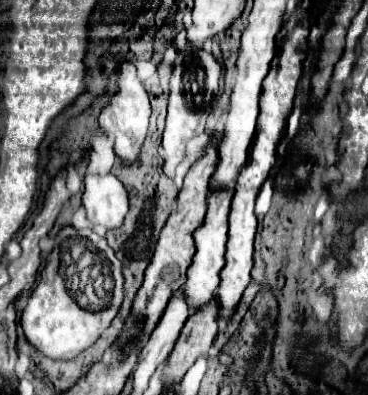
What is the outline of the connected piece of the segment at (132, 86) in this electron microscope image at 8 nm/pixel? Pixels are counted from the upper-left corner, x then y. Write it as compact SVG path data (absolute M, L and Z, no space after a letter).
M119 62L117 68L117 92L109 98L109 104L101 110L99 116L99 126L115 136L115 152L117 156L125 162L131 164L133 160L139 158L141 152L141 144L147 136L147 128L149 128L149 116L151 116L151 104L149 104L149 96L141 84L141 80L137 78L137 70L131 62Z

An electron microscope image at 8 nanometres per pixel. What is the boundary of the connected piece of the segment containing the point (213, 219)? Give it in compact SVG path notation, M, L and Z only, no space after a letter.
M227 186L215 194L209 196L207 200L207 216L205 222L201 224L199 230L195 230L195 256L191 266L187 268L187 280L181 288L185 302L191 312L197 312L201 306L209 304L211 298L215 296L215 290L219 286L219 270L225 266L225 242L227 242L227 216L229 216L229 204L233 198L233 188Z

